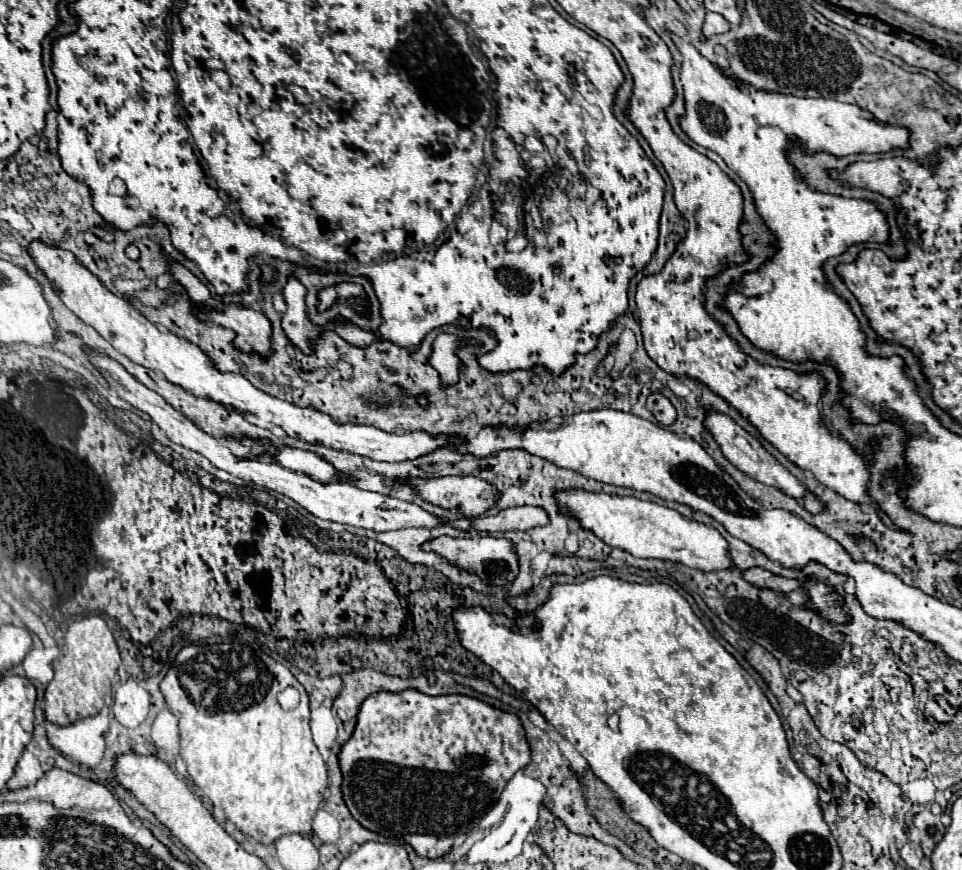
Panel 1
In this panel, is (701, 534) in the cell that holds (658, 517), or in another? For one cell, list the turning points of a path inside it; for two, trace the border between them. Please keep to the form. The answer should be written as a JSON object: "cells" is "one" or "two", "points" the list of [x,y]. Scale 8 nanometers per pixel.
{"cells":"one","points":[[680,527]]}

